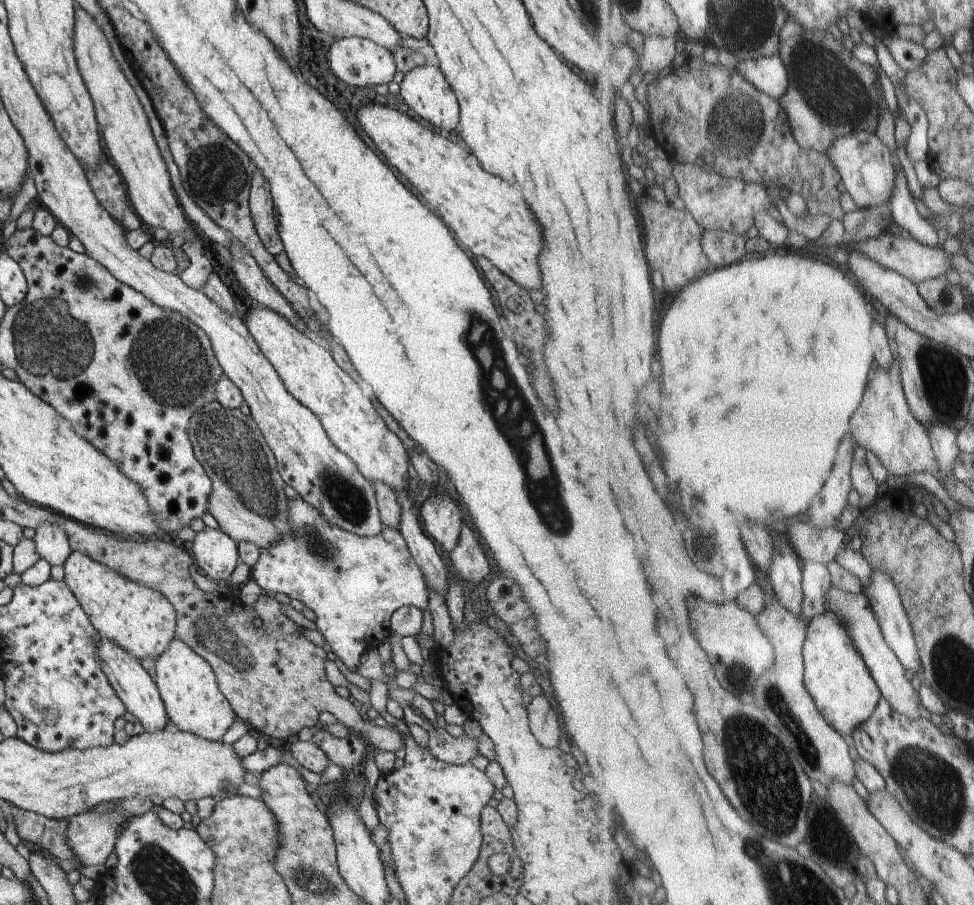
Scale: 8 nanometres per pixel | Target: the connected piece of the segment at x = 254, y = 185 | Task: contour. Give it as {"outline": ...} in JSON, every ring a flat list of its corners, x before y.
{"outline":[[255,172,254,176,252,176,248,196,252,220,262,244,266,246,266,250,272,256,276,257,278,254,282,254,284,246,282,246,280,233,278,228,276,228,270,186,260,176,260,172]]}

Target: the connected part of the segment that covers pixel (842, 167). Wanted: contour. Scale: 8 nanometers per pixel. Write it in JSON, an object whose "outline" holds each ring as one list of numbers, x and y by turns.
{"outline":[[862,130,850,136,842,136,830,148,829,155,838,170,842,172,848,192,861,207,880,206,892,200,897,189,898,170,894,166,892,148,876,132]]}

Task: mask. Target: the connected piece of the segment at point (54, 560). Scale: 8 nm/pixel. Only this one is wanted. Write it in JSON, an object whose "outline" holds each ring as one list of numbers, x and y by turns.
{"outline":[[42,522,35,530,33,541,39,558,48,560,51,566,63,566,70,556,71,546,62,526]]}

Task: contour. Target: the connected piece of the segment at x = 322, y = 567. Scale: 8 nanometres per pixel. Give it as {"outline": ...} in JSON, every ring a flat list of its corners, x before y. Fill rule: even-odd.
{"outline":[[300,496,288,500,288,526,290,536,282,536,276,544,260,549,256,566,251,568,251,576,261,590,269,594,286,594,314,610,316,628,328,642,332,652,352,672,358,672,362,665,362,655,372,642,380,642,389,634,390,618,395,609,410,604,423,611,429,608,428,590,418,564,414,562,406,541,396,528,383,527,378,536,358,536,339,526,330,524,314,506,310,506]]}

